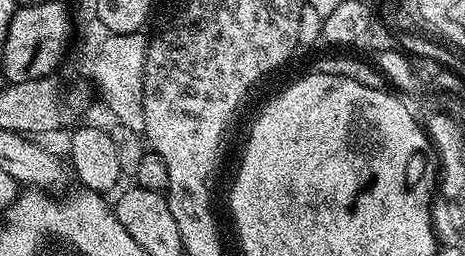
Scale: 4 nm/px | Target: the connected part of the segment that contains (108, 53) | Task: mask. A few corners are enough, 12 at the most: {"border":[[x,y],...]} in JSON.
{"border":[[141,31],[105,35],[92,66],[114,120],[144,128]]}

